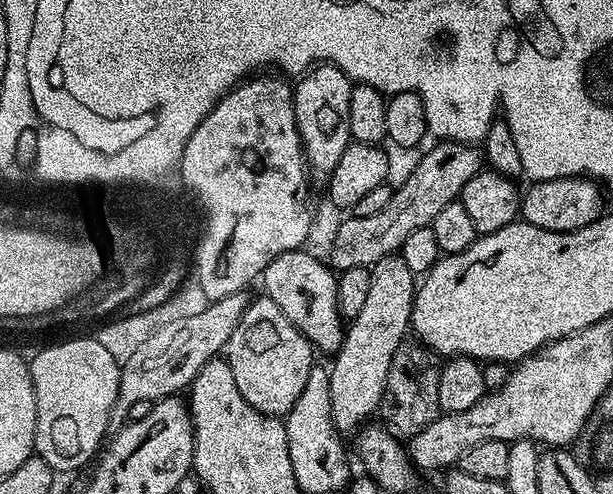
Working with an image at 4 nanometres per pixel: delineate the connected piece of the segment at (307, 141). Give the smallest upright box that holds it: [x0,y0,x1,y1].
[293,63,354,175]

